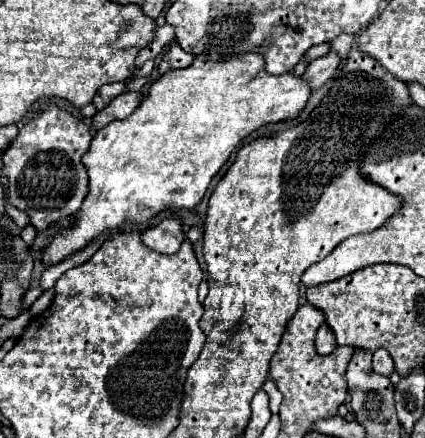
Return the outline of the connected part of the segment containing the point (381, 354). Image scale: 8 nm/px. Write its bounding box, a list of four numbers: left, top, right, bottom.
[372,349,394,377]

